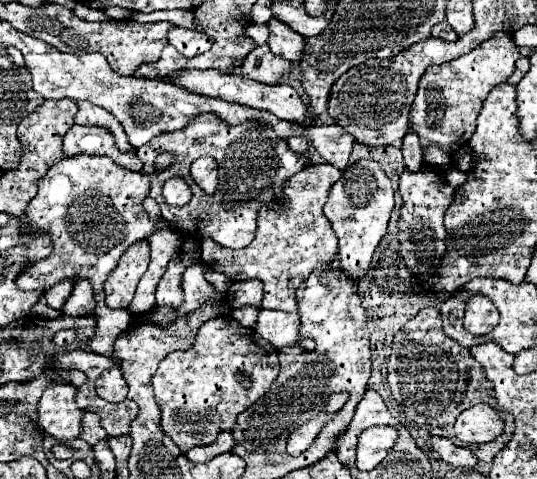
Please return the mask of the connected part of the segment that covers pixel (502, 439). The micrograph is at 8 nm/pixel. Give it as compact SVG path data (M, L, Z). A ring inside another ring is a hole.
M505 430L505 434L499 436L495 442L477 444L477 448L473 448L473 454L475 454L481 462L491 462L491 460L497 456L497 452L511 440L511 436L513 436L513 432L511 432L511 430Z

